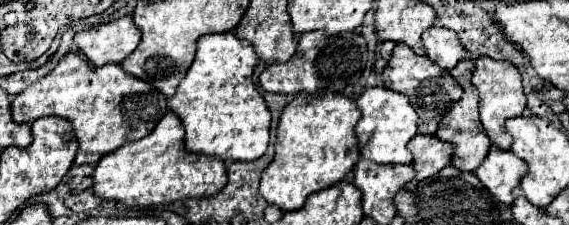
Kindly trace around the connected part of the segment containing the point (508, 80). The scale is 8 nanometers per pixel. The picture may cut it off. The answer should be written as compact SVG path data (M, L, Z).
M479 57L477 61L477 69L473 73L473 85L479 91L479 115L481 115L481 123L485 133L489 135L489 139L499 145L501 149L511 149L513 139L511 135L503 129L505 121L509 117L517 117L525 111L527 105L527 97L523 93L523 85L521 85L521 73L517 71L517 67L511 61L495 61L489 57Z

